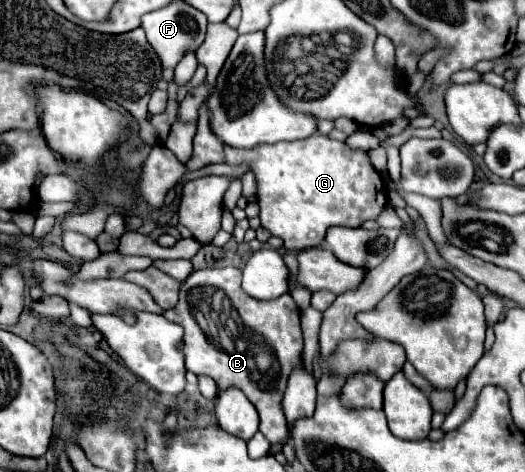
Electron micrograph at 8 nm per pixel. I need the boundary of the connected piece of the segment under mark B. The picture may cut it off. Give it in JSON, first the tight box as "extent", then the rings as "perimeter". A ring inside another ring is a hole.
{"extent":[162,267,302,443],"perimeter":[[[236,267],[224,269],[202,269],[188,275],[180,287],[180,299],[176,307],[164,311],[162,315],[168,321],[174,321],[184,327],[182,337],[182,353],[186,361],[186,369],[196,375],[210,375],[218,389],[238,387],[246,393],[252,405],[258,409],[260,415],[260,431],[266,439],[276,443],[288,441],[288,423],[282,411],[282,397],[286,391],[286,381],[294,367],[302,363],[302,331],[300,331],[300,309],[294,299],[284,293],[274,301],[258,301],[246,295],[240,287],[242,271]]]}

